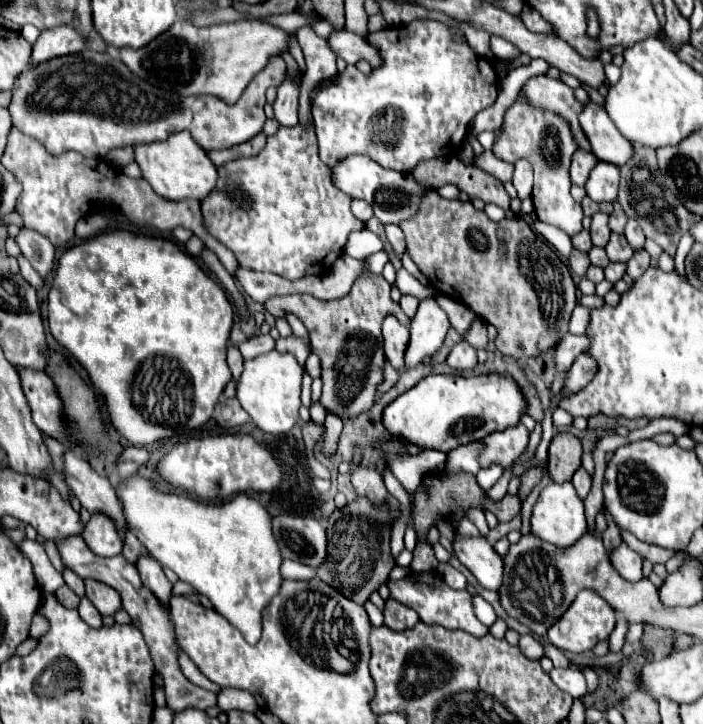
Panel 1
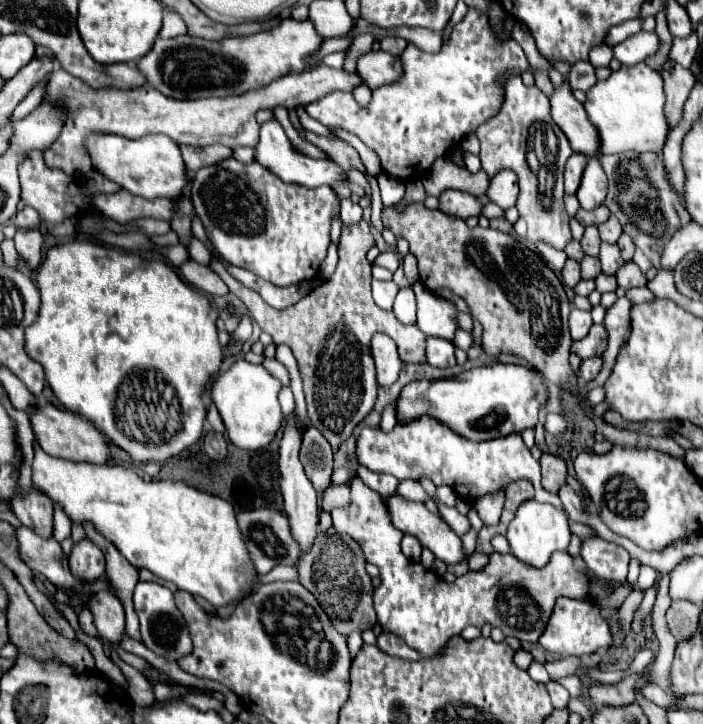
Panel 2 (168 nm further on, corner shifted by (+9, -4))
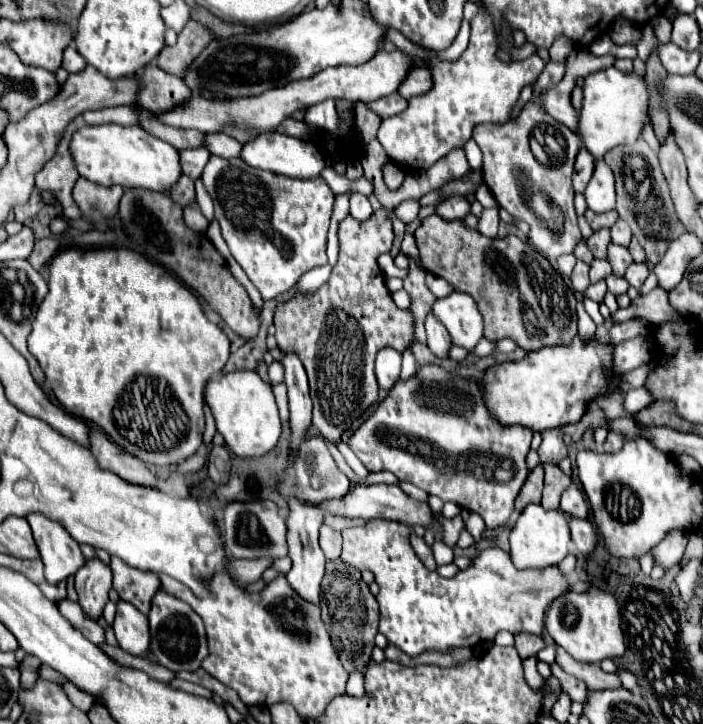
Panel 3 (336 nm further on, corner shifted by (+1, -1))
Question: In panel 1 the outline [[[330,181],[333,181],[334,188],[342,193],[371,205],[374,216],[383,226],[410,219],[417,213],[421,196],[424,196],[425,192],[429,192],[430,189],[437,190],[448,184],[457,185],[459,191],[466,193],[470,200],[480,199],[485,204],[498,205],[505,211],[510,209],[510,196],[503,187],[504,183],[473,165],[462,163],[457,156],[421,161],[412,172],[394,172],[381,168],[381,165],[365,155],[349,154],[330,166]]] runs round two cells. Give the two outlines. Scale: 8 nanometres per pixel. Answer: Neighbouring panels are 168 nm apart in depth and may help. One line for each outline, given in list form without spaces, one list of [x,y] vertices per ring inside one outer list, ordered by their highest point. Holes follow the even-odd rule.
[[[349,154],[330,166],[330,181],[333,181],[334,188],[341,190],[342,193],[371,205],[374,216],[383,223],[383,226],[398,224],[413,217],[417,213],[421,196],[431,189],[426,185],[420,185],[411,172],[394,172],[391,169],[381,168],[381,165],[369,157],[356,154]]]
[[[457,156],[440,157],[433,160],[421,161],[420,164],[416,165],[416,168],[411,172],[413,178],[420,182],[420,185],[426,185],[432,190],[437,190],[445,185],[457,185],[459,191],[466,193],[470,200],[480,199],[485,204],[498,205],[501,209],[507,211],[510,209],[510,196],[504,189],[504,183],[488,175],[485,171],[473,167],[473,165],[466,165],[457,158]]]

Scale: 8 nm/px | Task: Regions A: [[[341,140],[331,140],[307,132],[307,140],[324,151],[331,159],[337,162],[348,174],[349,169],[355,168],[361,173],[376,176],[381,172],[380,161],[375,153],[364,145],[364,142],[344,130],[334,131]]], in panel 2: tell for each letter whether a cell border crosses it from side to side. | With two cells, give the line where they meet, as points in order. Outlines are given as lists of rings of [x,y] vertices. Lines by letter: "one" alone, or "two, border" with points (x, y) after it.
A: two, border (341, 140), (347, 142), (355, 150), (366, 172)

